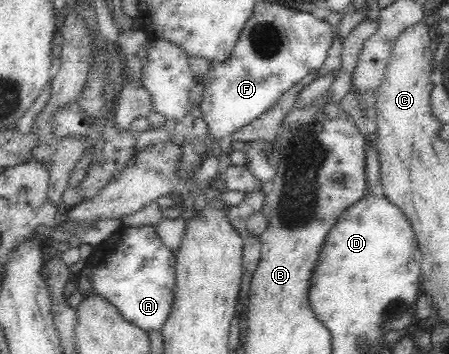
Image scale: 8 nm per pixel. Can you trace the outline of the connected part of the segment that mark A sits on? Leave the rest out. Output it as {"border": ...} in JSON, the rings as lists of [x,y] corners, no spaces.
{"border":[[[152,225],[139,227],[121,227],[110,239],[95,247],[94,252],[87,258],[84,267],[74,276],[77,290],[82,297],[98,295],[114,305],[118,313],[126,321],[150,334],[160,331],[173,309],[173,300],[177,287],[175,281],[176,258],[160,241],[158,233]]]}

